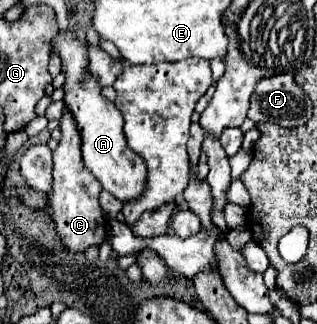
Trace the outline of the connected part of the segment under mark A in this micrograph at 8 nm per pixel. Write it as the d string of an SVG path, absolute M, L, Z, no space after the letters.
M58 31L58 35L50 41L50 45L52 45L52 53L58 55L62 61L62 73L66 75L64 103L68 113L74 117L76 129L80 131L82 159L86 169L116 199L130 201L140 197L144 189L146 165L140 155L136 155L134 151L126 147L126 135L124 135L124 123L122 123L124 119L120 111L116 111L116 105L102 95L98 77L90 73L90 59L88 59L86 45L78 41L74 31Z

